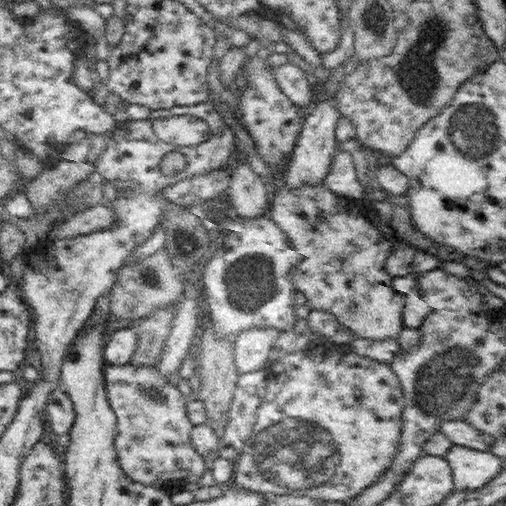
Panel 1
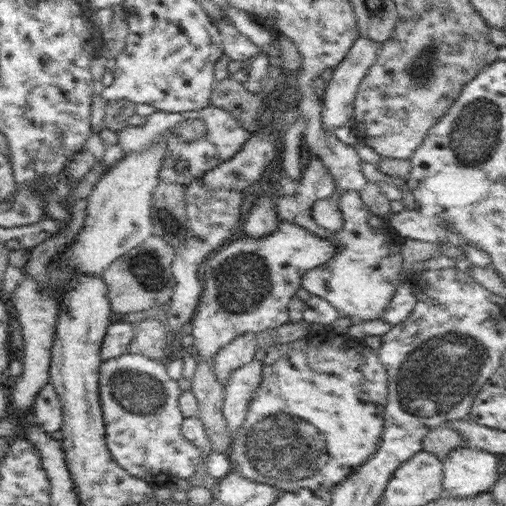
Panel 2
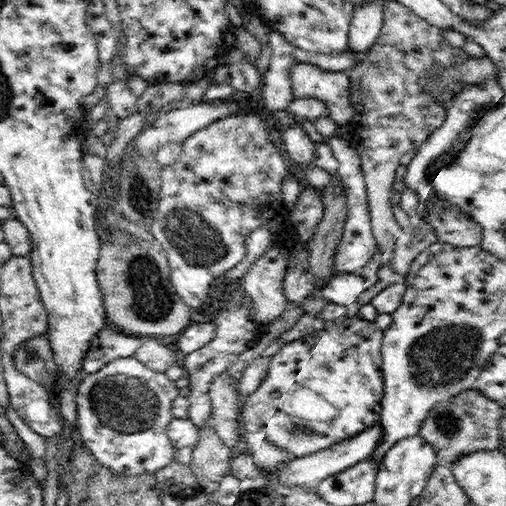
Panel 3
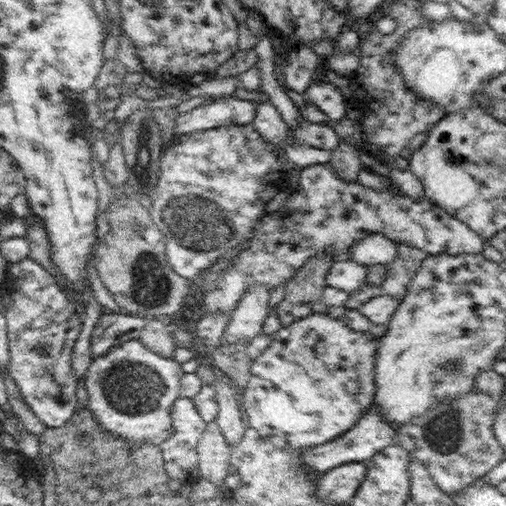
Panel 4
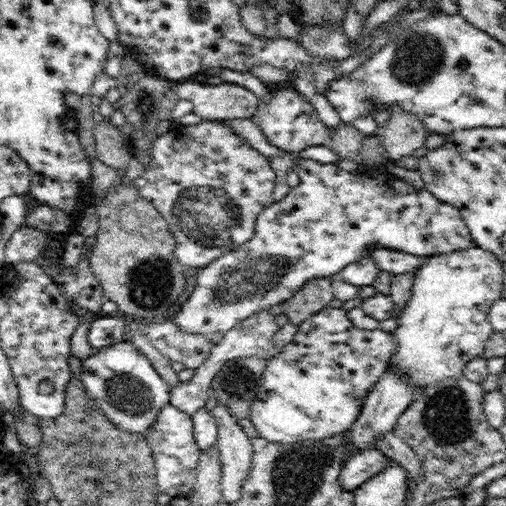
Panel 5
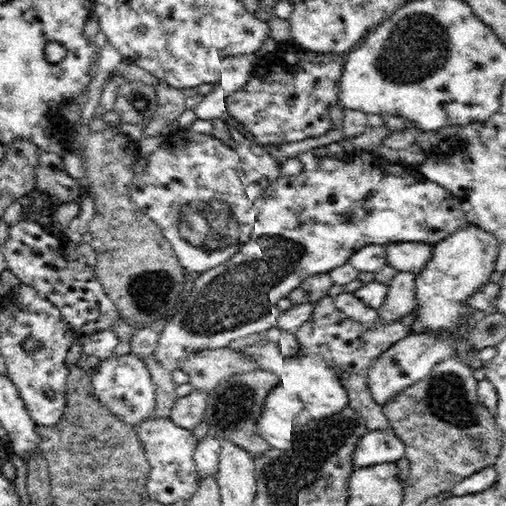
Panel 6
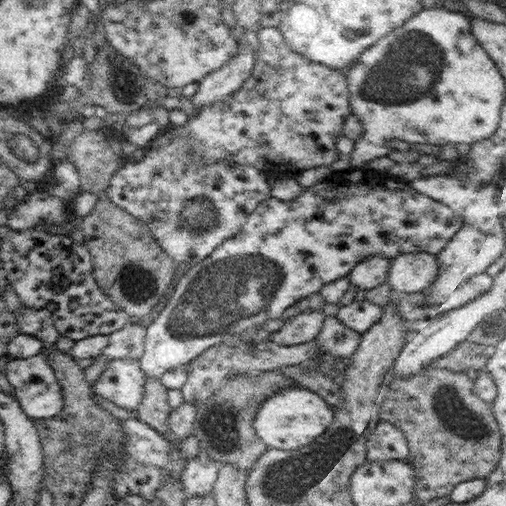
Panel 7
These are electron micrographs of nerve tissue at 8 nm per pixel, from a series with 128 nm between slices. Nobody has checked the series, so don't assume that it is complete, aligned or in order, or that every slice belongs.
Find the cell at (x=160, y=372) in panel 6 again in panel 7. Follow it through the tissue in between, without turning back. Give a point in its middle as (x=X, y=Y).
(x=155, y=411)

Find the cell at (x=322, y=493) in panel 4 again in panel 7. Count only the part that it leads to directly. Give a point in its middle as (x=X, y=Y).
(x=387, y=443)

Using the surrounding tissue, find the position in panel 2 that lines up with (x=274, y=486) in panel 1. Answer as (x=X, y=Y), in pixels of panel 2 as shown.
(x=267, y=483)

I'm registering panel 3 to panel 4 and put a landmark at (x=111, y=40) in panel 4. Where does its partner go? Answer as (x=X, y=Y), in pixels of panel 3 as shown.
(x=109, y=44)

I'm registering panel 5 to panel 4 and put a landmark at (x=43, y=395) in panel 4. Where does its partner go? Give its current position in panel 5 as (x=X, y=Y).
(x=37, y=391)

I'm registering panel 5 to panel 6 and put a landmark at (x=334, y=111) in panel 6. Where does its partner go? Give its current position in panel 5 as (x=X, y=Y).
(x=336, y=122)

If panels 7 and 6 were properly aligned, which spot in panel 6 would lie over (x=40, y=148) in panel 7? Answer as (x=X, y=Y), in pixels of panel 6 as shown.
(x=42, y=147)

